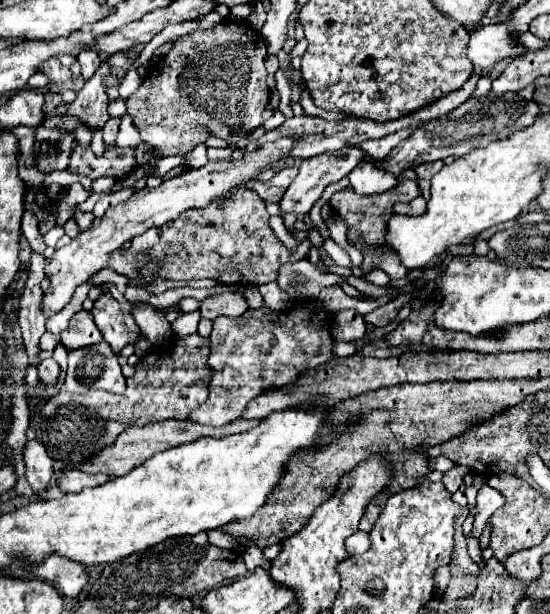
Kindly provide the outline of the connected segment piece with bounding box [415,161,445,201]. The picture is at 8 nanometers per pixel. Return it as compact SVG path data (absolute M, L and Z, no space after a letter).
M433 161L431 165L419 165L419 169L415 169L415 173L417 173L417 177L419 177L419 189L421 189L421 197L427 201L429 199L429 181L431 181L431 177L443 167L445 163L443 161Z

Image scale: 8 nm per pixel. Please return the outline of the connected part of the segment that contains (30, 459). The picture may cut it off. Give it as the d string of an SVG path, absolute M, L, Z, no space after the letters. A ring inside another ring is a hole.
M27 441L25 445L25 465L27 465L27 481L33 493L43 493L51 489L51 465L53 461L47 457L45 445L39 441Z

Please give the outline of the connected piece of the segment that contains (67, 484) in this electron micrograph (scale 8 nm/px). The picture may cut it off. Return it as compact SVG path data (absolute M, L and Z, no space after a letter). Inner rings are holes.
M67 469L67 471L55 471L55 481L63 493L79 493L85 487L103 485L105 481L109 481L109 477L103 473L89 475L79 469Z

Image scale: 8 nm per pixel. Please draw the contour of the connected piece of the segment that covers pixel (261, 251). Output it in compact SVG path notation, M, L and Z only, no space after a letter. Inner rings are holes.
M233 189L231 195L223 201L215 201L201 209L187 209L173 221L167 221L167 225L149 229L143 235L135 237L127 251L117 249L115 253L111 253L111 269L121 275L127 275L129 279L141 279L143 267L135 265L135 255L151 255L159 263L151 273L153 277L171 281L207 277L227 285L261 285L275 281L281 265L307 257L309 249L311 243L303 239L299 249L295 253L289 253L269 227L269 213L265 211L265 201L255 191Z

